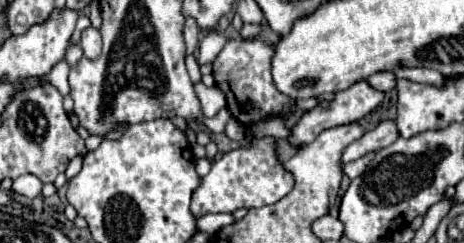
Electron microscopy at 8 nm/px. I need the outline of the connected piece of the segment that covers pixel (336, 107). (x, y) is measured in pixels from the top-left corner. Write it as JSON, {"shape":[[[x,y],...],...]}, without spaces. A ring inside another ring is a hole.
{"shape":[[[358,81],[354,83],[352,87],[344,89],[344,91],[338,91],[332,99],[320,99],[320,103],[306,111],[298,121],[296,125],[290,129],[290,137],[288,137],[288,143],[294,145],[294,147],[304,147],[304,145],[310,145],[322,131],[326,129],[332,129],[332,127],[340,127],[340,125],[348,125],[348,123],[356,123],[360,121],[364,115],[368,115],[372,109],[376,109],[382,99],[384,99],[384,91],[374,91],[374,87],[370,87],[368,81]]]}

